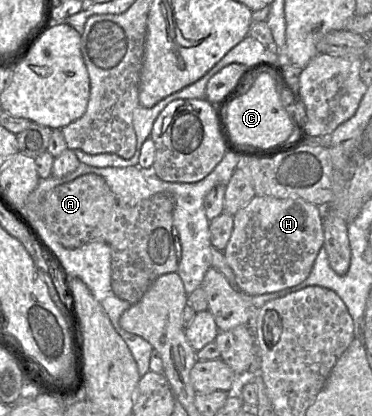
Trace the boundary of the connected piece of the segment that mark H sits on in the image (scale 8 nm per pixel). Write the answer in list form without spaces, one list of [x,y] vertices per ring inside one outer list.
[[[256,195],[233,216],[233,230],[223,251],[238,289],[248,296],[277,292],[305,281],[317,255],[324,247],[323,210],[302,198],[279,199]]]

